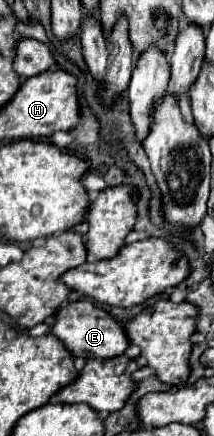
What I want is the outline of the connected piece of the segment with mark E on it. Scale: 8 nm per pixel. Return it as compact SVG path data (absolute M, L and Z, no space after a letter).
M78 300L74 304L64 304L56 314L52 334L58 336L74 356L80 356L80 358L108 360L108 358L122 356L124 350L130 346L128 334L122 328L122 324L118 324L106 310L98 308L90 300Z

